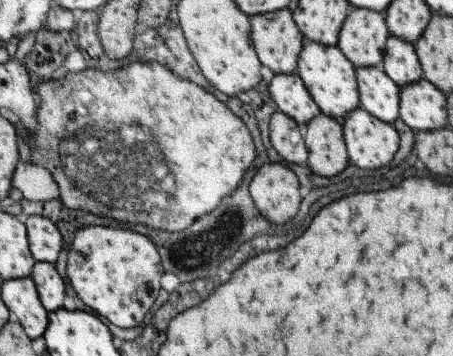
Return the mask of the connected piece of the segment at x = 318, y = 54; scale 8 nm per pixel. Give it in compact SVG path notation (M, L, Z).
M306 41L298 59L296 74L302 79L322 114L343 120L348 113L361 107L355 67L337 45L330 47Z

